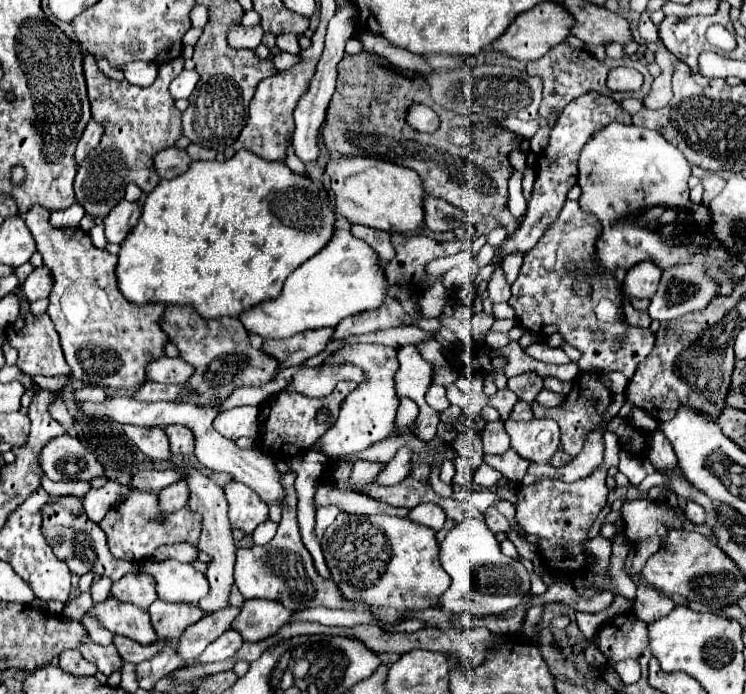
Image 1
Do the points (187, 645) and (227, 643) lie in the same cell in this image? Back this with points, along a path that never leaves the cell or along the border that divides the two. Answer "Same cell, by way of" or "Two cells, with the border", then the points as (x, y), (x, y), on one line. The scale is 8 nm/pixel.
Two cells, with the border (196, 662), (201, 653), (204, 653), (205, 649), (215, 639), (218, 639), (223, 633), (227, 632), (227, 629), (231, 628)

